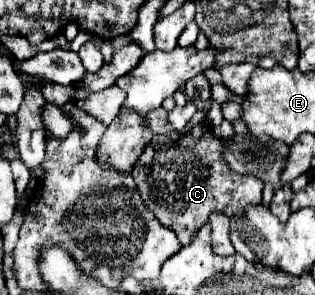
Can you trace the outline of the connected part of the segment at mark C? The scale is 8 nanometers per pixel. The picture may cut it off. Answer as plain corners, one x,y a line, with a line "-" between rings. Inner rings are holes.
206,124
192,128
188,136
178,136
178,148
158,148
150,144
148,152
134,164
134,180
146,206
168,224
182,246
188,246
212,212
234,216
238,208
262,200
262,182
254,176
242,176
228,168
220,156
220,140
212,136

